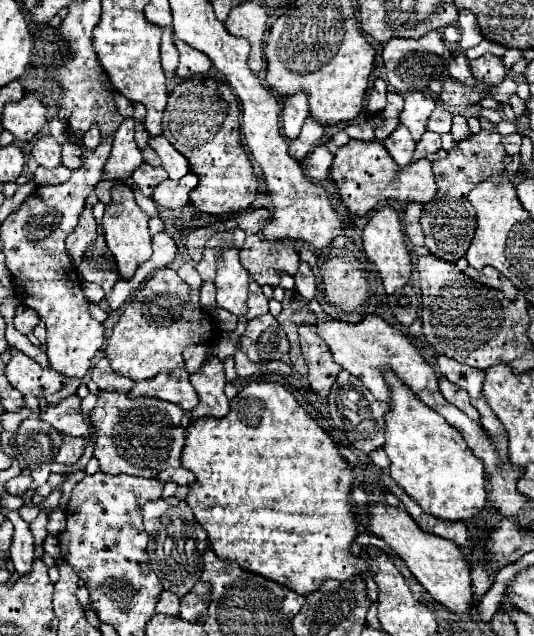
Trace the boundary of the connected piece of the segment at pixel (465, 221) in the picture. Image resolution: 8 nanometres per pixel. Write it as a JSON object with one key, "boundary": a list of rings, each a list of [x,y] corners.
{"boundary":[[[482,129],[479,133],[471,134],[467,139],[456,143],[446,159],[432,163],[438,193],[432,201],[424,205],[420,219],[424,231],[424,247],[430,251],[430,255],[438,255],[440,259],[450,263],[456,263],[460,257],[466,255],[476,227],[476,211],[468,201],[468,193],[472,191],[472,187],[492,175],[494,183],[500,185],[506,167],[504,157],[506,149],[502,145],[502,135],[498,131]]]}

